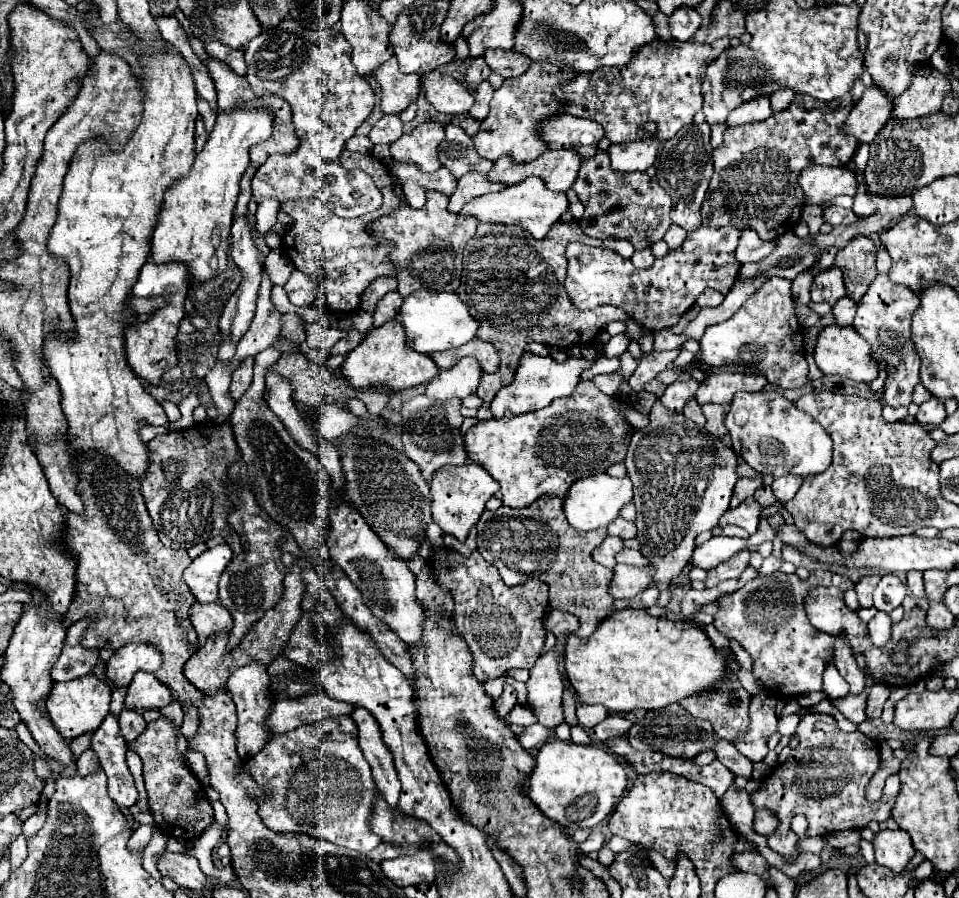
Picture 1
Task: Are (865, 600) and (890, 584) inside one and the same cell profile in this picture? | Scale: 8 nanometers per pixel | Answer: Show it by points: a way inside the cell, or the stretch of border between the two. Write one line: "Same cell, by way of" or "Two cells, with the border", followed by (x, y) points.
Two cells, with the border (873, 607), (873, 593), (876, 589), (876, 586), (878, 586), (878, 584), (880, 583), (882, 576)

